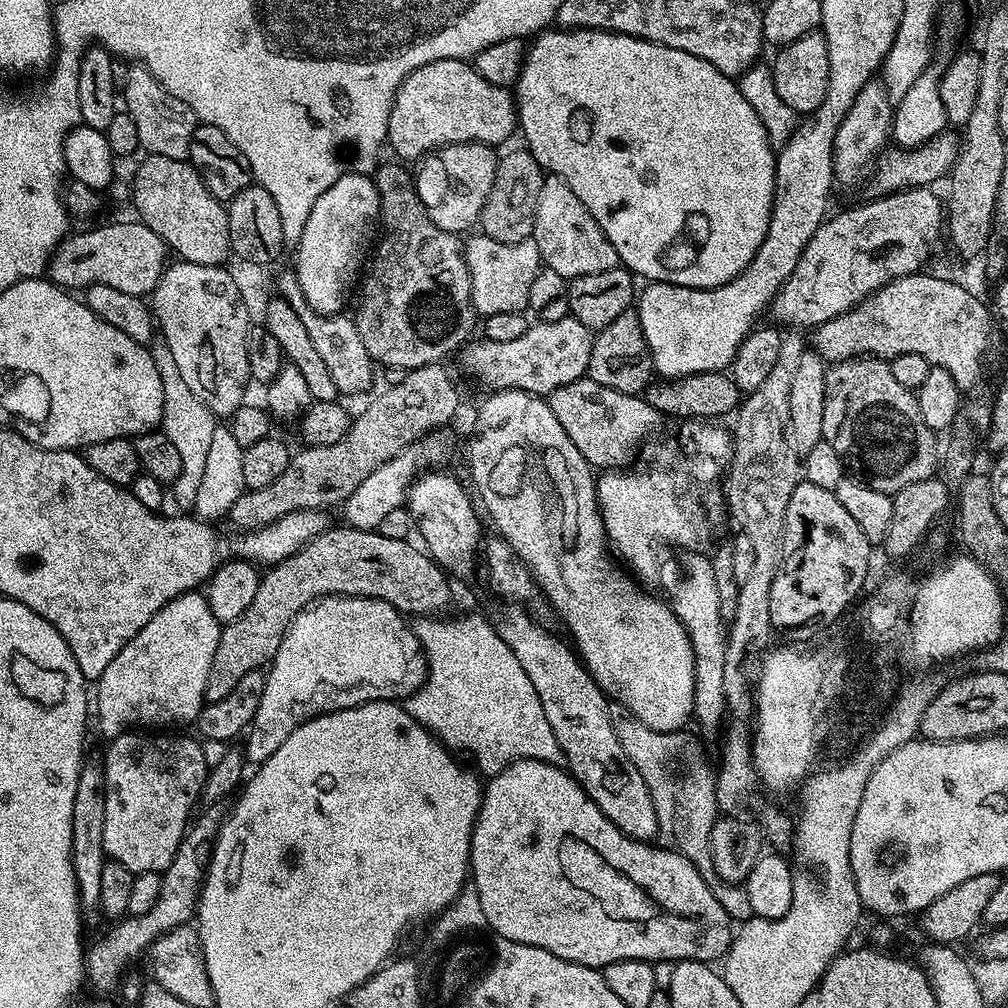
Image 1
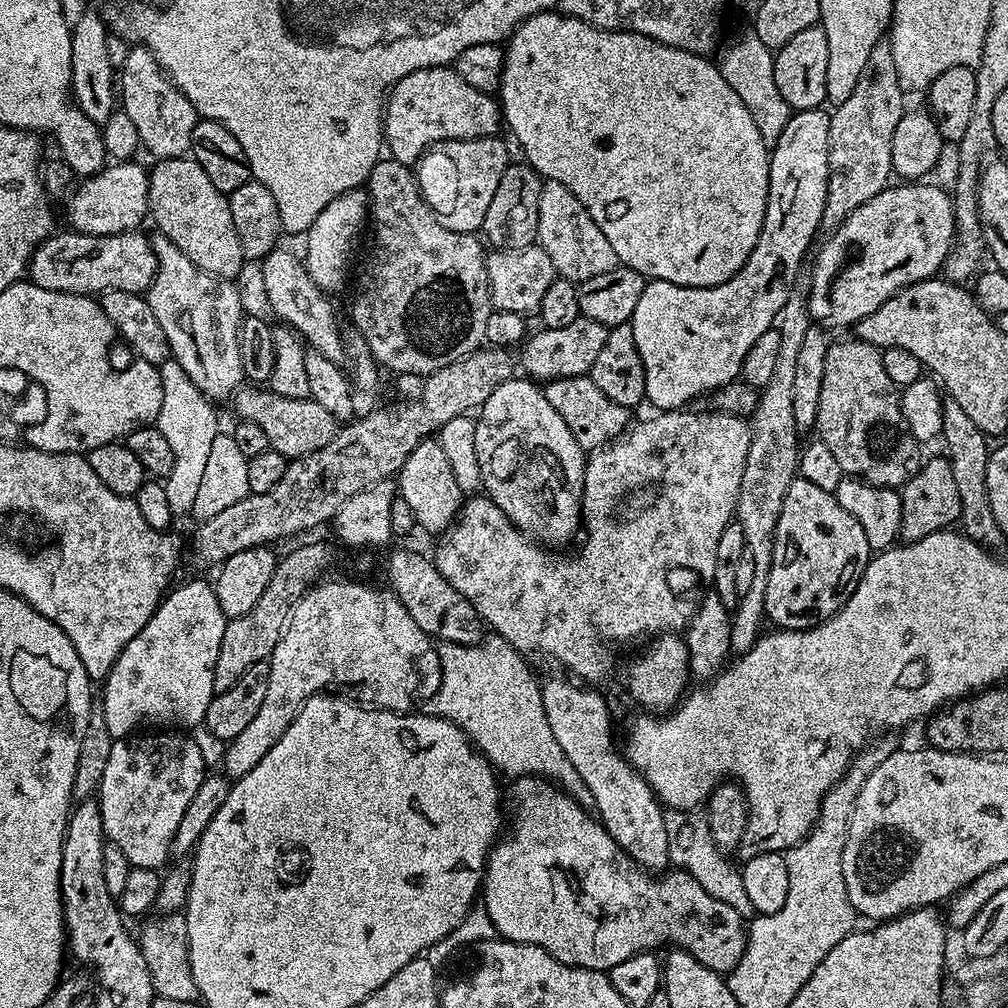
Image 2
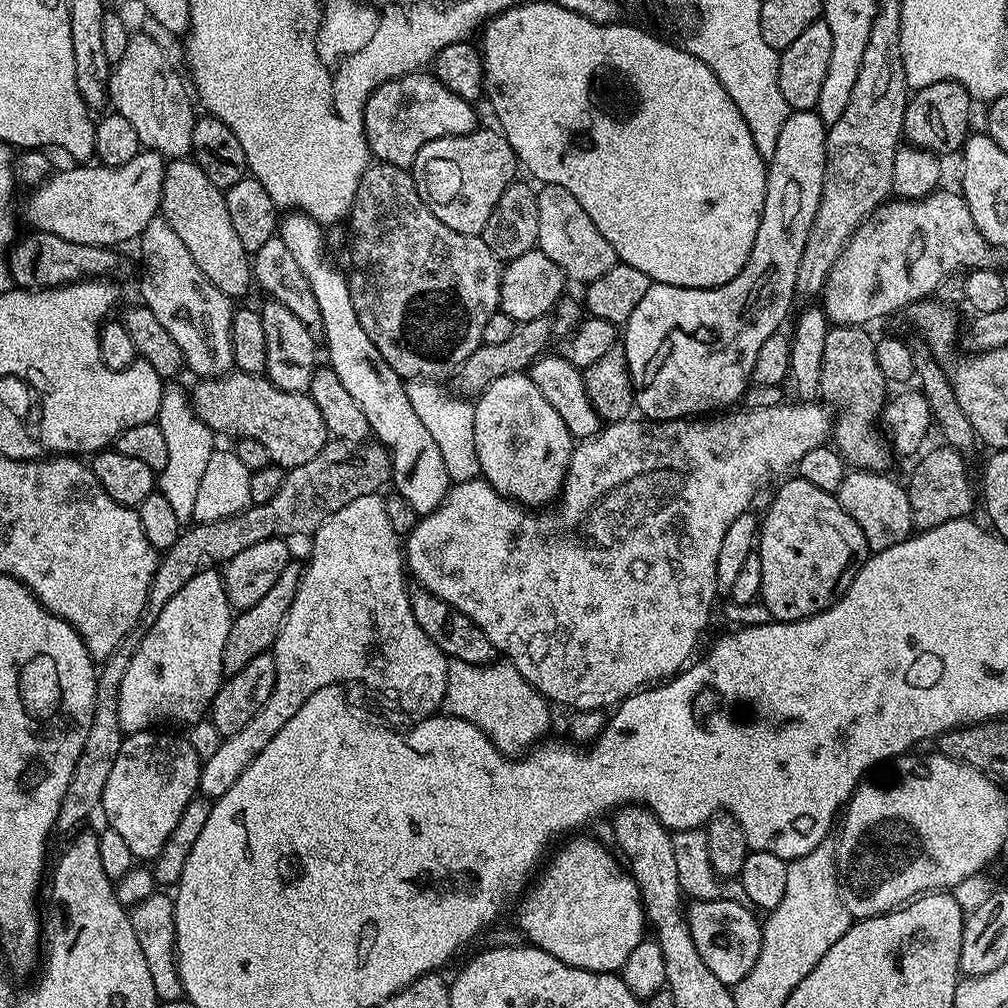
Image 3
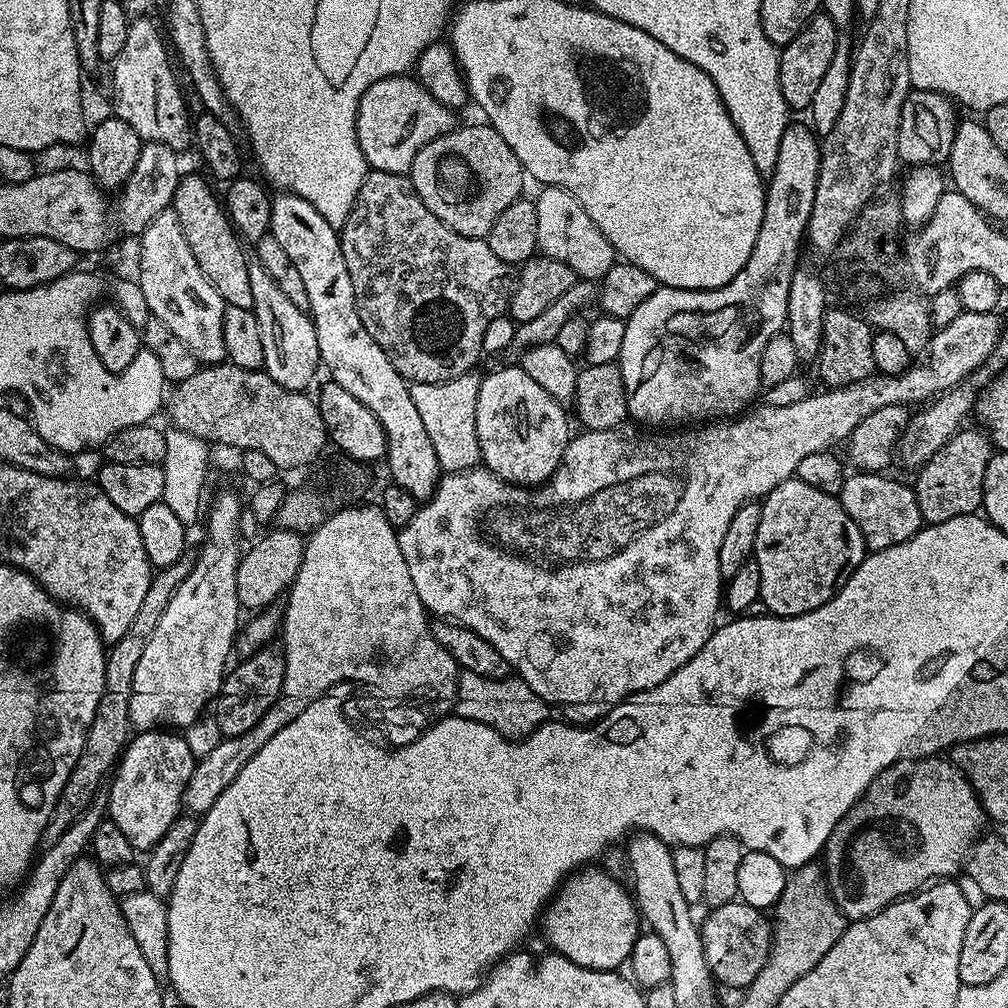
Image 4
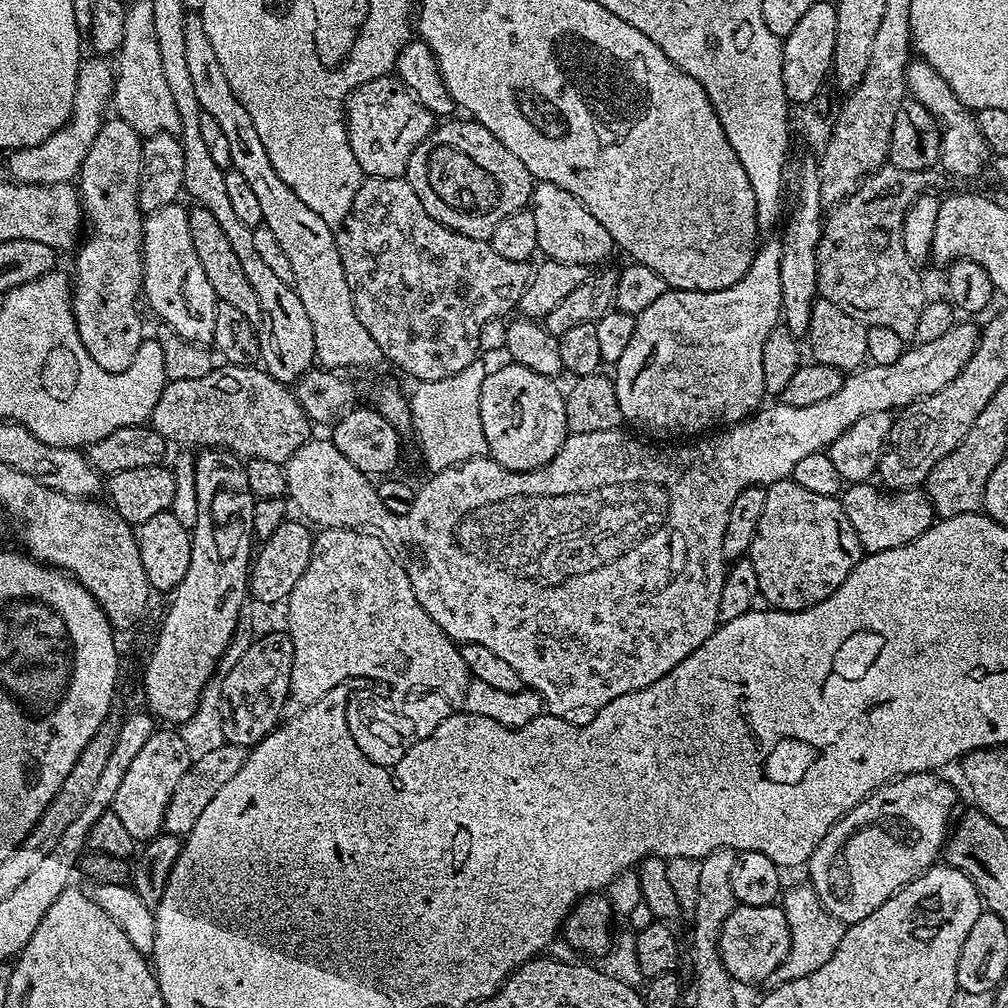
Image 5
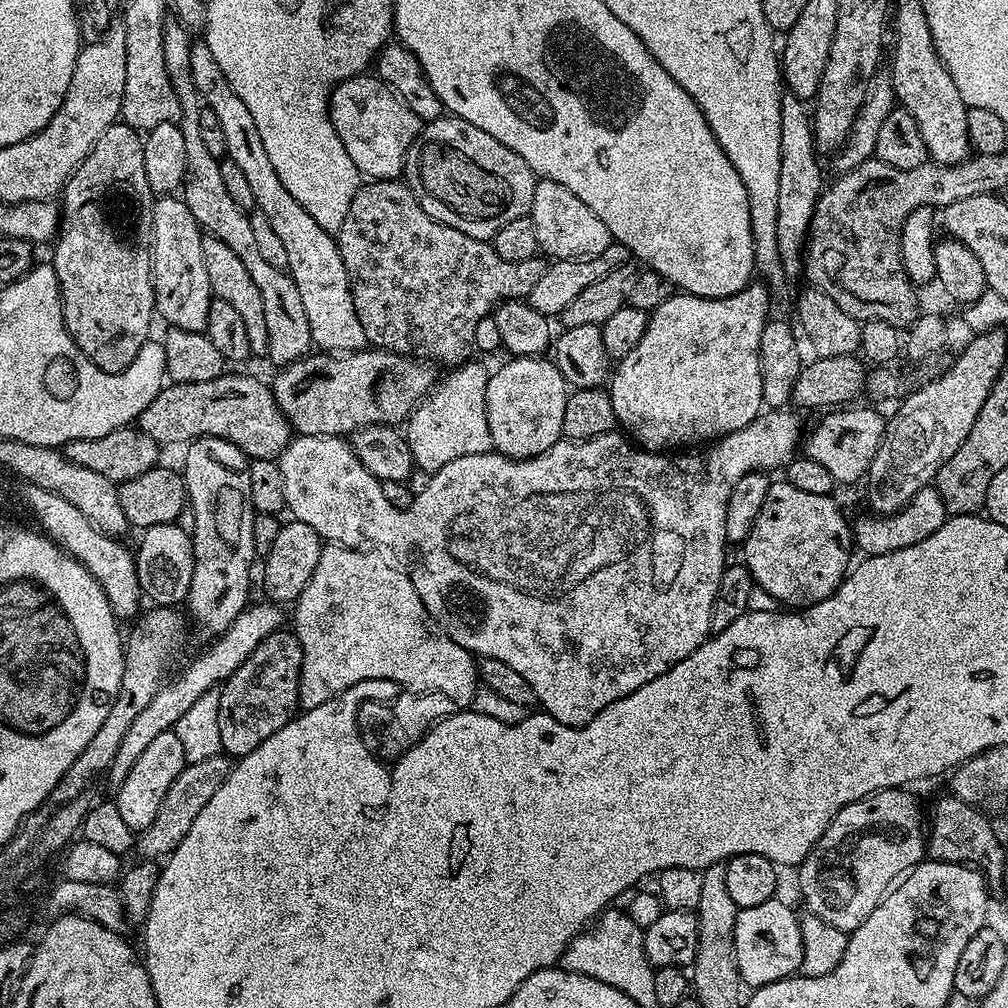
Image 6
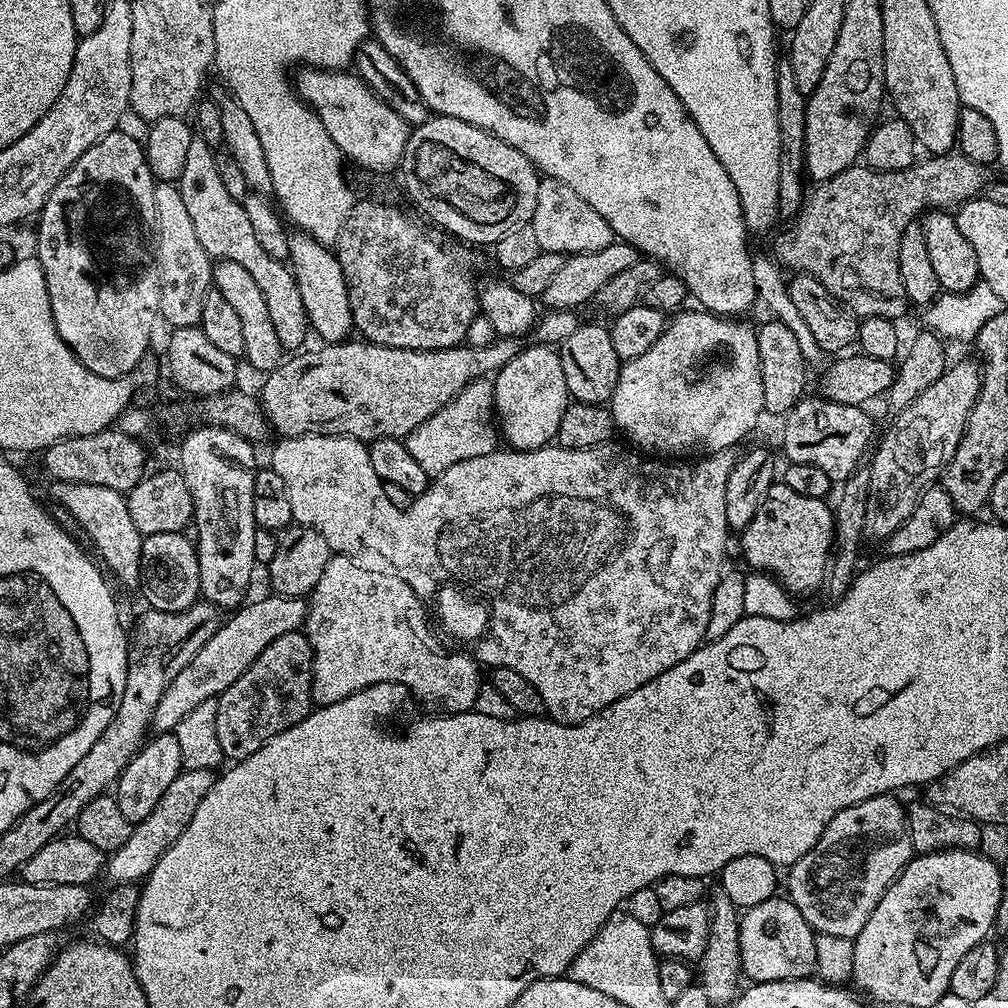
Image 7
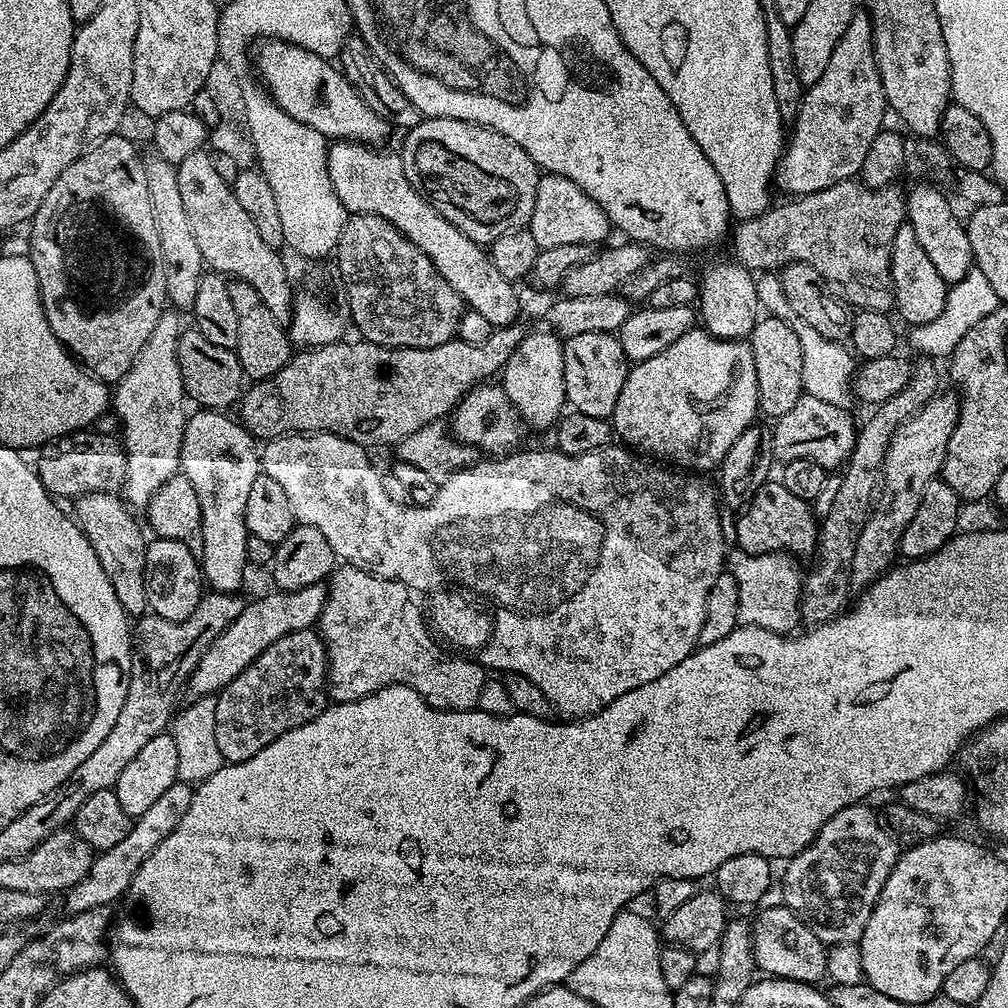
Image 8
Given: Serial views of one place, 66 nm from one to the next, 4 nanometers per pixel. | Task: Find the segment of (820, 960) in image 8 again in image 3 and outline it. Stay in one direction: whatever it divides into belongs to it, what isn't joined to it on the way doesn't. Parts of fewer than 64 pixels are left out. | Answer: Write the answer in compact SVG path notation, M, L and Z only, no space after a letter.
M727 898L697 900L687 905L690 938L694 938L694 946L698 946L702 962L710 966L710 974L714 974L718 982L735 986L742 982L742 978L746 978L746 974L750 974L750 970L754 970L754 962L758 962L764 933L761 921L756 921L755 914L757 915L747 903L739 904L738 901Z

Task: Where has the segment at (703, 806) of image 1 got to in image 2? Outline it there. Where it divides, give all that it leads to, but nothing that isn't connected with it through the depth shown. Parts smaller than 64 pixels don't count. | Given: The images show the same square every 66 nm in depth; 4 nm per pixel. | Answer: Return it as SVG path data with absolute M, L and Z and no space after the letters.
M668 810L666 818L666 842L668 843L668 859L679 871L690 874L710 898L718 898L718 902L726 902L726 906L734 906L738 914L745 918L757 915L754 902L750 902L746 885L742 883L742 871L731 864L720 847L714 842L714 834L710 834L710 826L703 815L692 810Z

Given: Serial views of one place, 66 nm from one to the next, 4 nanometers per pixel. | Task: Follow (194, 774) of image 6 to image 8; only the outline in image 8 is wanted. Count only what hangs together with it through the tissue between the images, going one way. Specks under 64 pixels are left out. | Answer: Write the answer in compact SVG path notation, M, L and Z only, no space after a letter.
M174 783L170 786L170 790L166 790L166 794L161 794L149 806L146 814L135 817L132 821L130 834L126 834L126 838L122 838L122 842L118 842L118 846L110 846L110 850L99 853L93 859L86 878L82 878L80 884L68 889L66 893L67 911L69 913L85 912L86 910L94 910L94 906L115 905L128 891L138 866L142 866L142 862L146 862L146 858L150 858L150 854L154 854L154 850L158 850L160 843L176 828L182 814L186 814L192 801L193 791L194 788L191 784Z

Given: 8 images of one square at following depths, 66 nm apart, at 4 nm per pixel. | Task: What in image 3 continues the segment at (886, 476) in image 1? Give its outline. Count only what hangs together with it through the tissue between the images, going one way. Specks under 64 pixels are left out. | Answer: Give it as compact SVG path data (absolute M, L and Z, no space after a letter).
M854 324L829 327L826 334L826 350L822 353L820 396L825 405L844 411L840 417L835 417L830 433L831 439L836 439L836 451L853 469L884 474L889 471L894 452L889 441L876 433L876 420L878 424L886 407L886 381L882 370L878 370L876 340L868 331L867 327Z

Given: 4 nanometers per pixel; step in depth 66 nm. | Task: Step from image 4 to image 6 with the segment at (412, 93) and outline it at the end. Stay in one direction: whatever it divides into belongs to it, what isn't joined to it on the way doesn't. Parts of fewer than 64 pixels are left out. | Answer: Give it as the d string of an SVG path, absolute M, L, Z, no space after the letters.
M361 74L336 85L332 89L328 115L332 117L338 138L342 138L342 146L346 146L346 154L350 154L354 166L365 177L395 180L403 173L408 147L420 135L422 122L379 76Z

